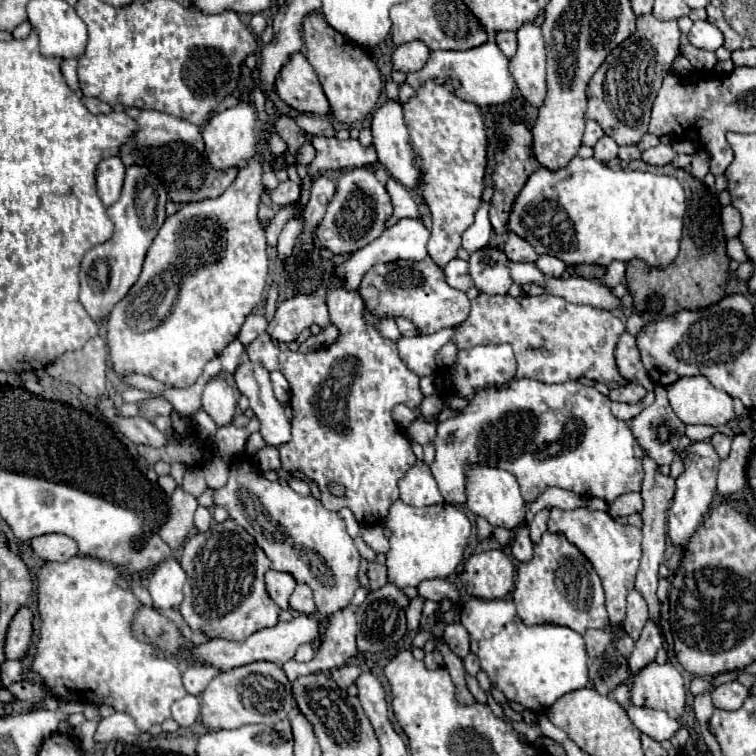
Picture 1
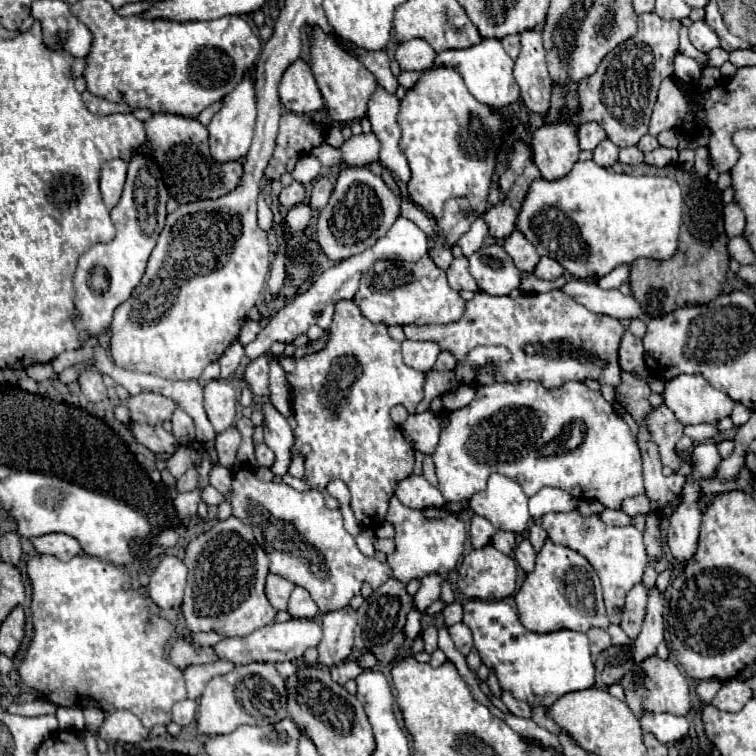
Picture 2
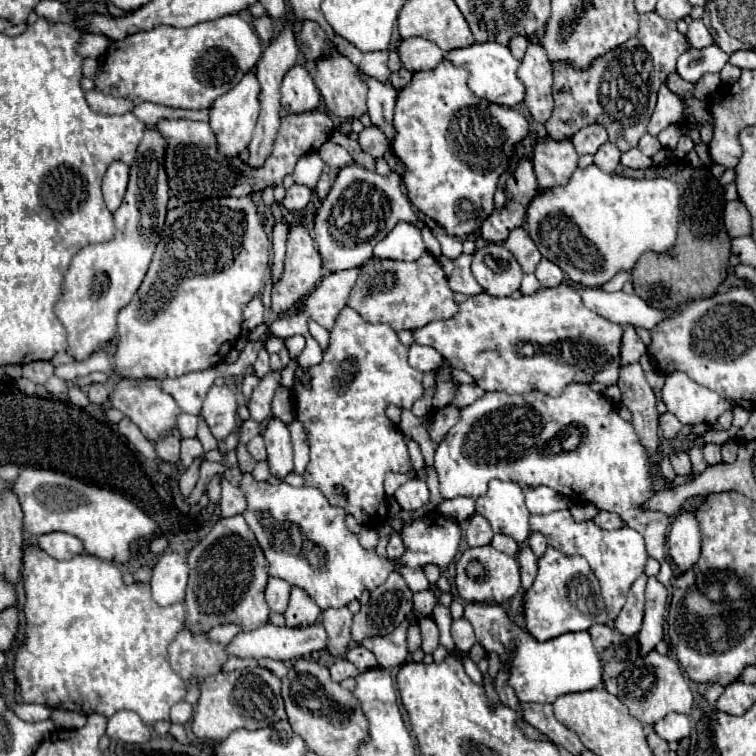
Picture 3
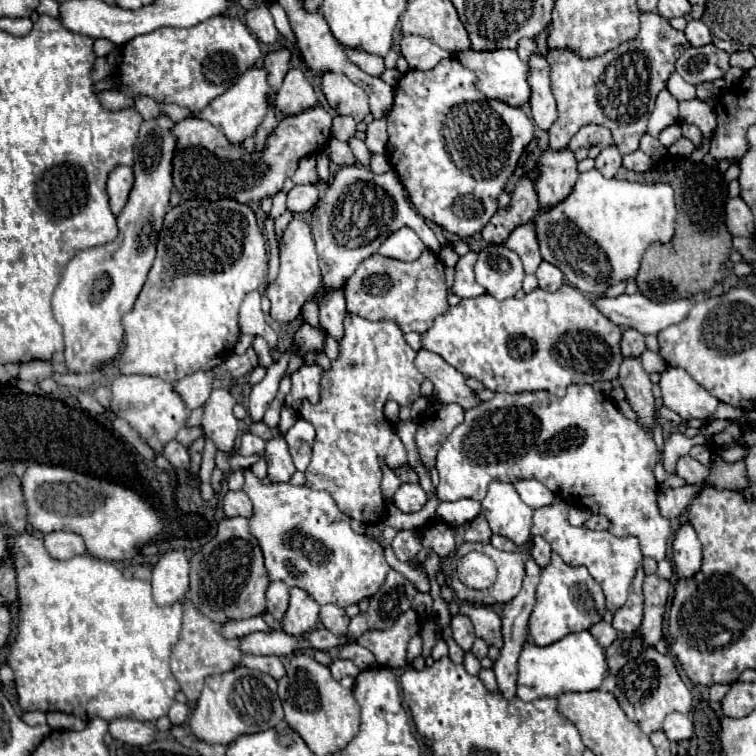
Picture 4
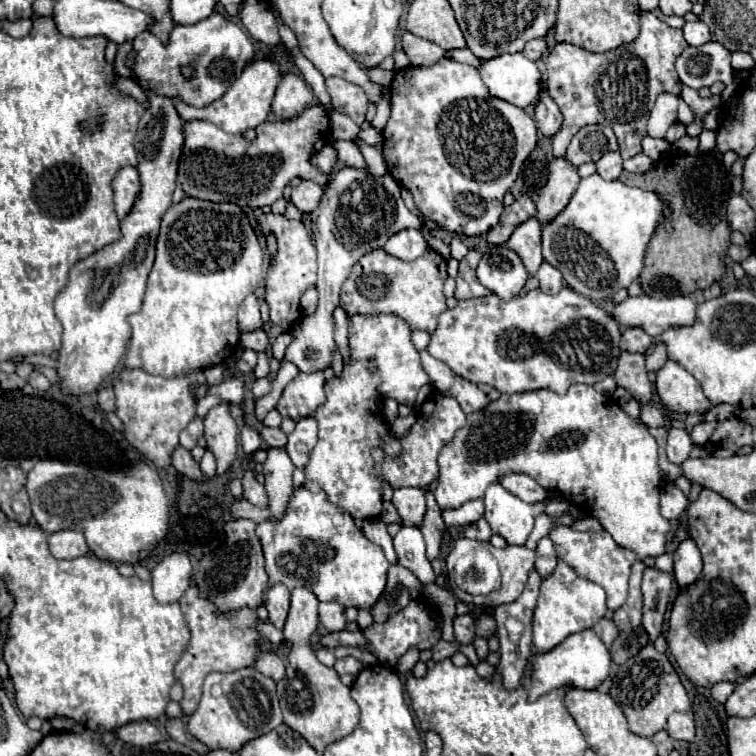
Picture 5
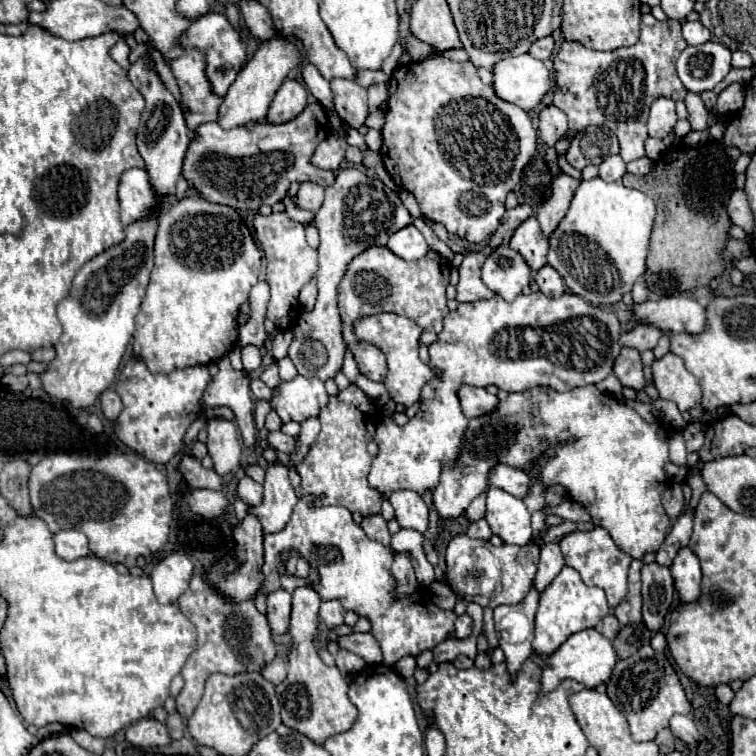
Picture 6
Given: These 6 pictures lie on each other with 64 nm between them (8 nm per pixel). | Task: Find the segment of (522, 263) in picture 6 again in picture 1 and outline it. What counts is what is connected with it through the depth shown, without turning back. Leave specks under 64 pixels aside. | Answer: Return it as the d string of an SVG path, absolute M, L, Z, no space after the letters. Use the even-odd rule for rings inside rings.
M482 248L470 254L470 276L480 292L508 294L514 284L508 258L500 248Z

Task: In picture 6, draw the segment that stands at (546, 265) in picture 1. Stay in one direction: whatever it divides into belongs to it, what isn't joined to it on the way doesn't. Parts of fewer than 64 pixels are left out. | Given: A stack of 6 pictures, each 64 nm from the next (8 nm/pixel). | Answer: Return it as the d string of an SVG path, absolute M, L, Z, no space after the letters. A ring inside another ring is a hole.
M544 266L534 274L534 282L540 286L540 292L546 294L548 298L560 298L564 294L564 280L562 276L552 268Z

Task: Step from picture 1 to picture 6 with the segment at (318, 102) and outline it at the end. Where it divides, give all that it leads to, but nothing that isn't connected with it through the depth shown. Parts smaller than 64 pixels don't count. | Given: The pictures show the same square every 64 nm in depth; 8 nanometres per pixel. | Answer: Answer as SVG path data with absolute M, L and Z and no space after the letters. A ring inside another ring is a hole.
M286 80L280 86L280 92L276 92L276 98L270 104L270 110L266 114L268 124L284 124L296 118L304 106L306 106L306 88L296 80Z

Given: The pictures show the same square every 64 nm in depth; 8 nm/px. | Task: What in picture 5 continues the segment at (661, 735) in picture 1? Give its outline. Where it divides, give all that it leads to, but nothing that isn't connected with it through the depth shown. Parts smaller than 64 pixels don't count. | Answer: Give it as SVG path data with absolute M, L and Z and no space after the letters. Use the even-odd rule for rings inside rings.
M672 714L668 718L666 724L666 732L674 738L674 740L686 740L686 742L694 742L696 738L696 728L694 728L694 720L688 714Z

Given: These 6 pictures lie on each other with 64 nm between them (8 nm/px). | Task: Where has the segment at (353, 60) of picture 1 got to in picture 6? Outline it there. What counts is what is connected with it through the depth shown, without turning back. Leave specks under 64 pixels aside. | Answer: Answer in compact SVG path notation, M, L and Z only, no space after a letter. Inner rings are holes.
M336 78L330 82L334 92L334 110L352 128L360 128L368 116L368 94L352 80Z

